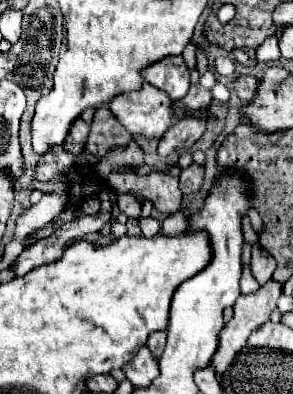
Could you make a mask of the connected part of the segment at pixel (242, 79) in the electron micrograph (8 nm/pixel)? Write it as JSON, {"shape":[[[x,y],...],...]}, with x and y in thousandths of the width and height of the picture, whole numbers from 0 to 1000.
{"shape":[[[816,193],[802,203],[802,213],[795,213],[795,228],[823,249],[823,259],[843,259],[843,254],[857,254],[870,244],[877,213],[884,213],[884,203],[870,193]]]}

